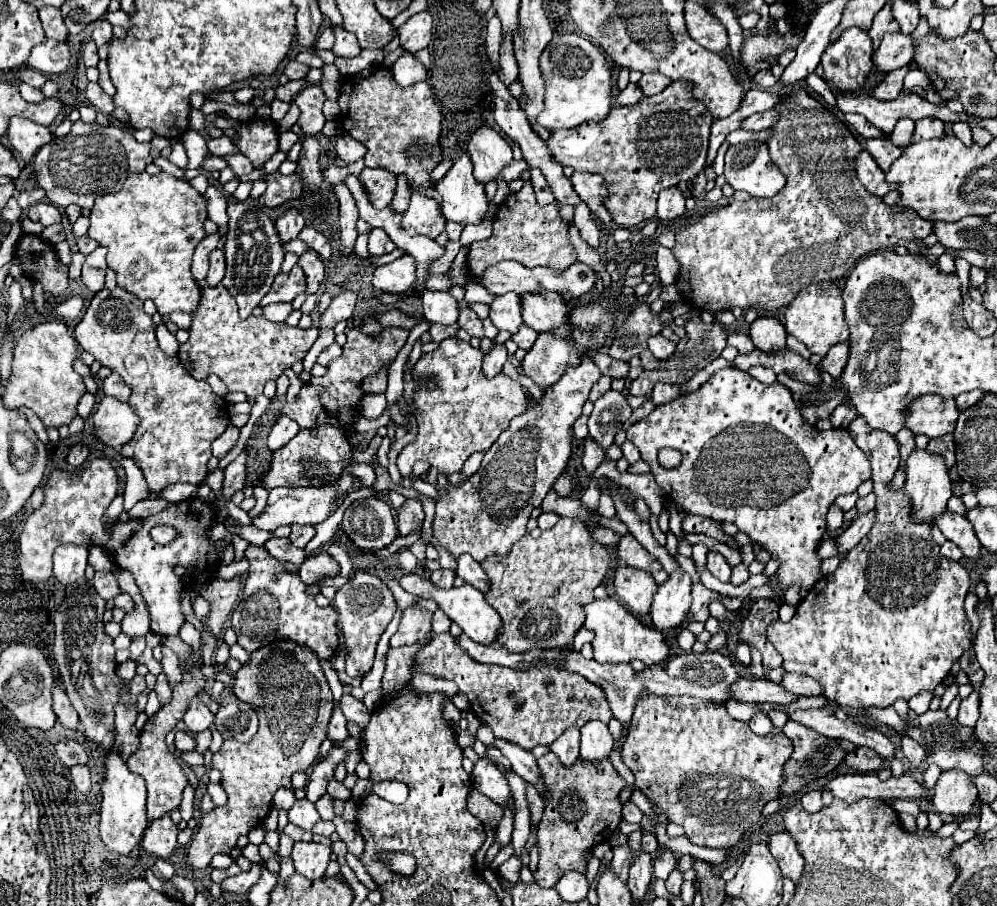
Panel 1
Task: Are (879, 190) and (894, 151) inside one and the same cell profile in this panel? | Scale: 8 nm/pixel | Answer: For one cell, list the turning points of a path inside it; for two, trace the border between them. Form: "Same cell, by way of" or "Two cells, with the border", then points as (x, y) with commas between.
Two cells, with the border (863, 149), (867, 150), (871, 154), (871, 157), (873, 157), (873, 159), (877, 162), (877, 165), (879, 165), (879, 167), (886, 174)

